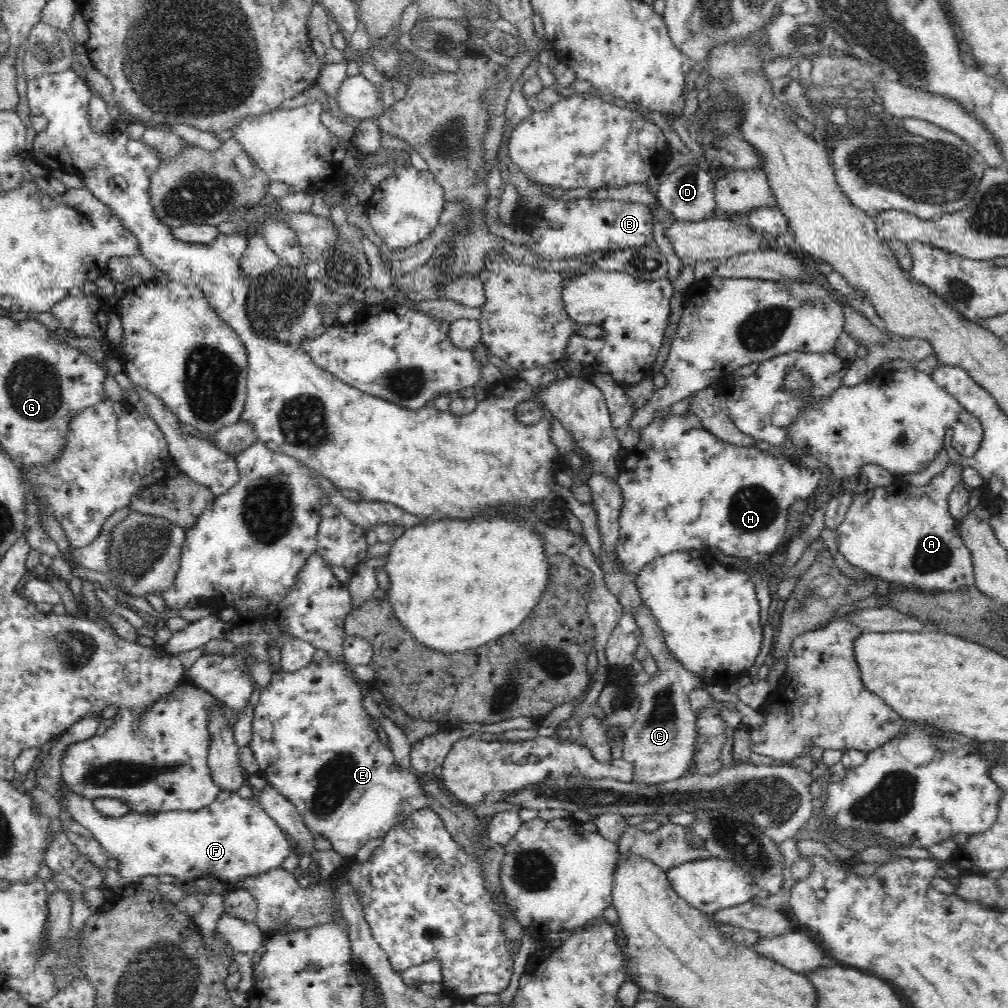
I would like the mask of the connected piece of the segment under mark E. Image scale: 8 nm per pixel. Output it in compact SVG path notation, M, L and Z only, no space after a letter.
M329 655L319 660L317 663L308 664L306 668L300 668L298 672L274 671L269 683L260 691L259 701L254 708L254 718L252 723L252 739L249 747L254 751L260 772L265 775L267 782L271 784L280 794L283 794L294 806L308 827L312 831L314 840L322 836L332 843L332 848L344 857L354 856L364 844L382 838L396 823L406 820L412 812L421 808L429 808L430 796L422 788L422 776L411 769L398 769L394 761L394 755L390 747L380 743L375 728L372 727L372 717L363 707L362 684L358 684L358 679L353 673L354 665L348 664L345 660L332 660Z

